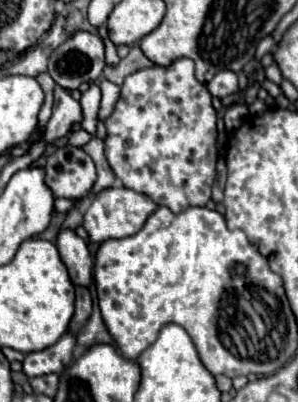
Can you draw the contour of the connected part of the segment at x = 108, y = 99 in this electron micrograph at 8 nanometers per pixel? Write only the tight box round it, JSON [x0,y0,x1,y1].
[99,79,119,121]

